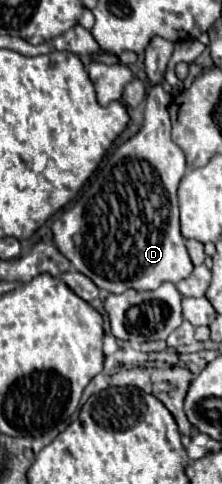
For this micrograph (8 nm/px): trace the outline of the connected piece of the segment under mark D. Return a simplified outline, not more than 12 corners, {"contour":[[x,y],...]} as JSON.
{"contour":[[157,85],[145,123],[51,227],[99,289],[157,289],[193,271],[179,231],[185,155]]}

